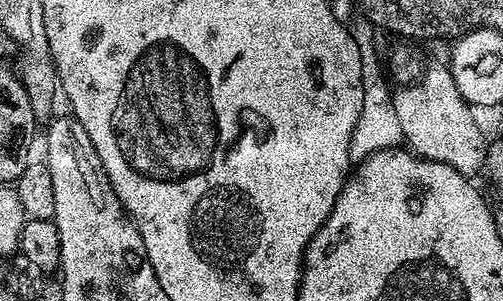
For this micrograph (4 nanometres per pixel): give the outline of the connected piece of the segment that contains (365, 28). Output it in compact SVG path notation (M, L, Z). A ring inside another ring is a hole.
M355 16L352 32L356 39L356 47L360 51L360 63L362 64L362 78L364 79L364 107L360 107L360 119L352 131L350 140L351 162L361 163L372 154L385 149L397 149L403 144L404 138L400 119L396 115L396 103L392 92L391 82L384 72L383 64L378 63L378 57L374 54L374 36L376 30L365 17Z

